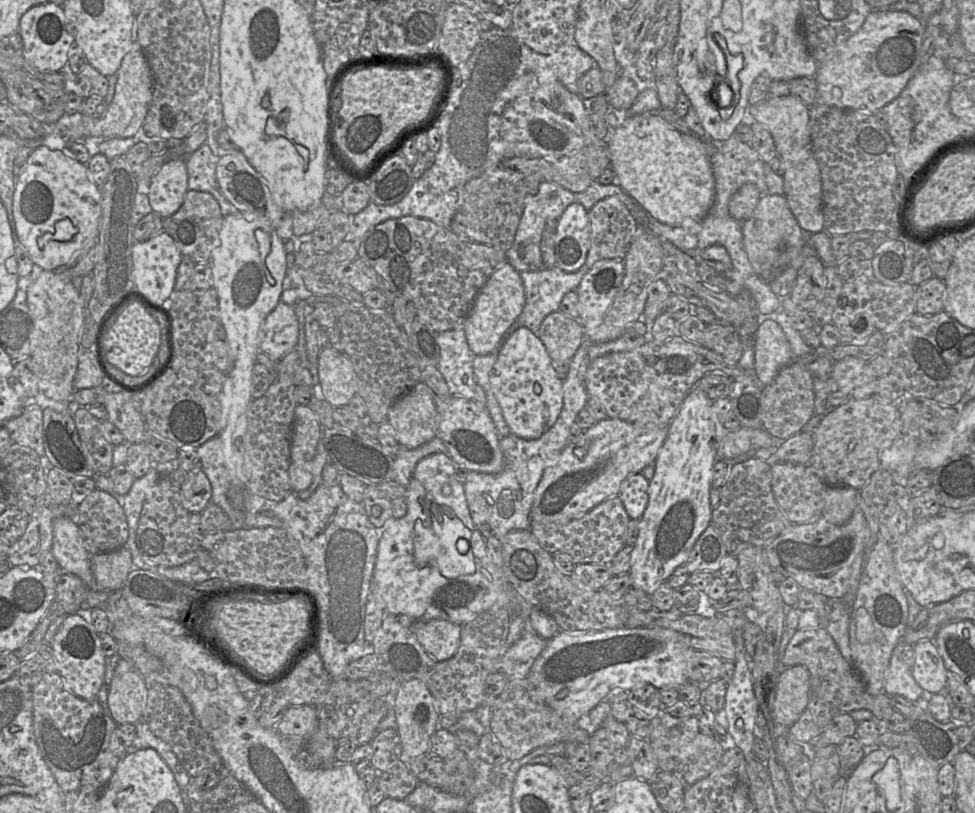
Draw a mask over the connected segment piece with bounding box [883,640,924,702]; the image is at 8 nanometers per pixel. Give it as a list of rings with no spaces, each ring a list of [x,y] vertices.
[[[900,640],[893,649],[884,675],[883,692],[889,696],[901,695],[916,702],[924,696],[924,691],[913,678],[911,668],[901,660],[901,653],[908,645]]]

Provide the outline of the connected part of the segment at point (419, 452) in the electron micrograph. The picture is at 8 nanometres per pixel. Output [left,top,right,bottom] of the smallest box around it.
[394,436,448,488]

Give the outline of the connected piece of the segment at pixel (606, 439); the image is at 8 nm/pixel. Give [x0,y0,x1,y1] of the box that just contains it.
[531,418,668,524]

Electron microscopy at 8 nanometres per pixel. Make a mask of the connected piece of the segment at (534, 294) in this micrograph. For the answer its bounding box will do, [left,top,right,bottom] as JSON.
[507,264,588,335]

